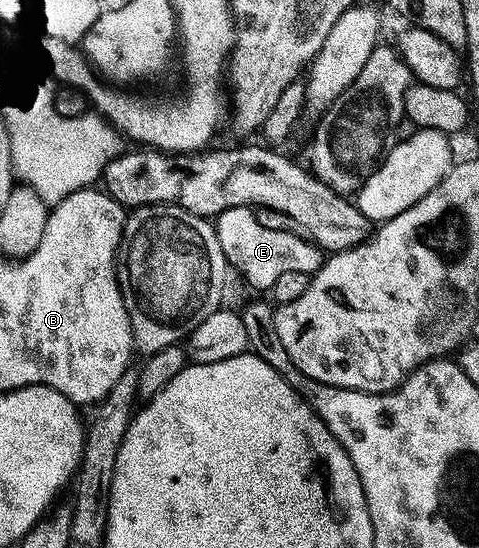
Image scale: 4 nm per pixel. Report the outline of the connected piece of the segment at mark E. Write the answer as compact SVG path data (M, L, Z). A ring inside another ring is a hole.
M249 206L232 208L223 210L223 214L215 218L219 246L230 269L241 268L251 287L265 290L272 290L275 278L282 274L307 274L312 277L313 273L320 270L327 256L312 240L297 230L288 232L285 228L268 228L253 212L256 211Z

